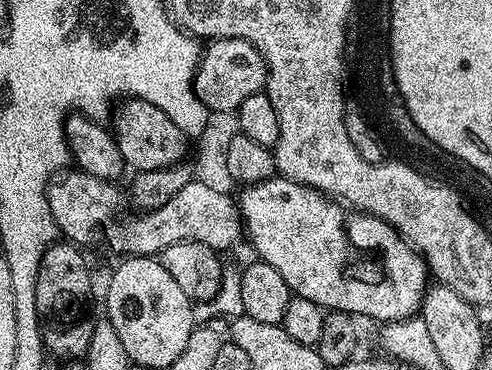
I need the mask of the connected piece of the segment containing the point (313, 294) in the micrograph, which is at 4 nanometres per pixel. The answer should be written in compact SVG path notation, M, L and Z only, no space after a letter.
M279 176L266 180L265 182L260 182L257 186L245 186L239 192L241 194L240 198L238 194L238 205L242 226L246 231L246 238L252 241L252 246L256 249L255 257L259 261L270 264L270 268L278 268L278 276L282 276L282 280L286 280L288 289L292 291L295 297L314 300L314 304L323 306L325 311L328 312L341 310L342 313L353 316L359 316L361 314L364 318L373 318L374 321L380 322L379 324L401 322L407 318L415 318L421 313L424 305L424 295L430 285L428 264L421 255L417 254L400 237L400 234L389 222L383 222L378 216L369 214L365 210L355 209L347 204L341 204L339 201L329 198L327 194L321 194L319 190L311 190L309 186L303 186L300 182Z

